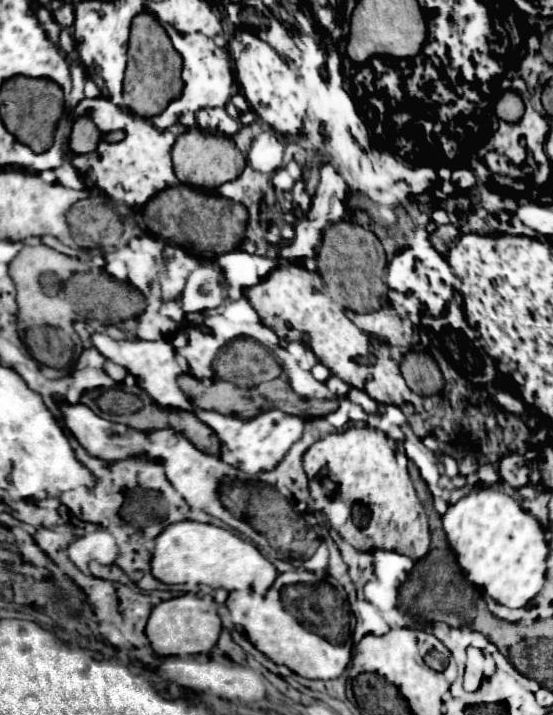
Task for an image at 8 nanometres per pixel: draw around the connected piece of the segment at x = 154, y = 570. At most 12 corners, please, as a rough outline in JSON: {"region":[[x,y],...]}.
{"region":[[193,520],[155,538],[151,574],[263,594],[275,566],[253,542]]}

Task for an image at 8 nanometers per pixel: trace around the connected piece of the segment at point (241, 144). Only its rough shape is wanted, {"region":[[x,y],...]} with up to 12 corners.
{"region":[[253,124],[233,136],[241,154],[247,156],[253,142]]}

